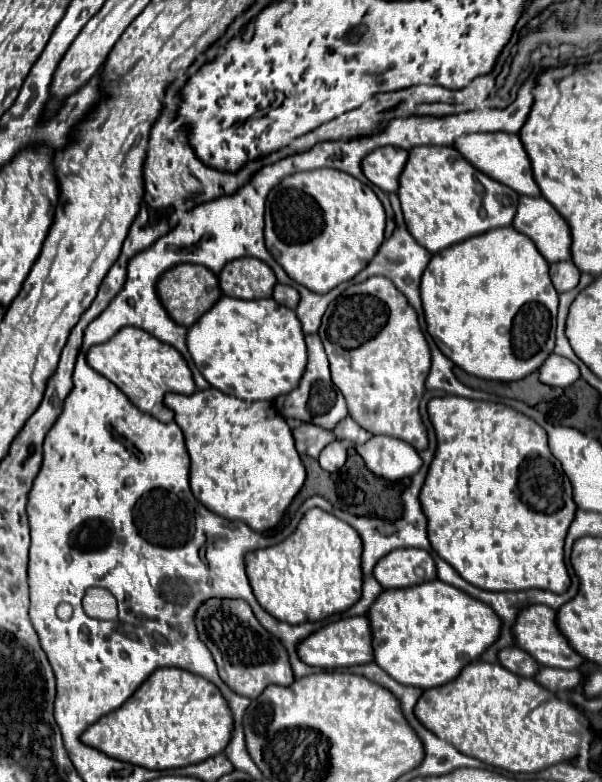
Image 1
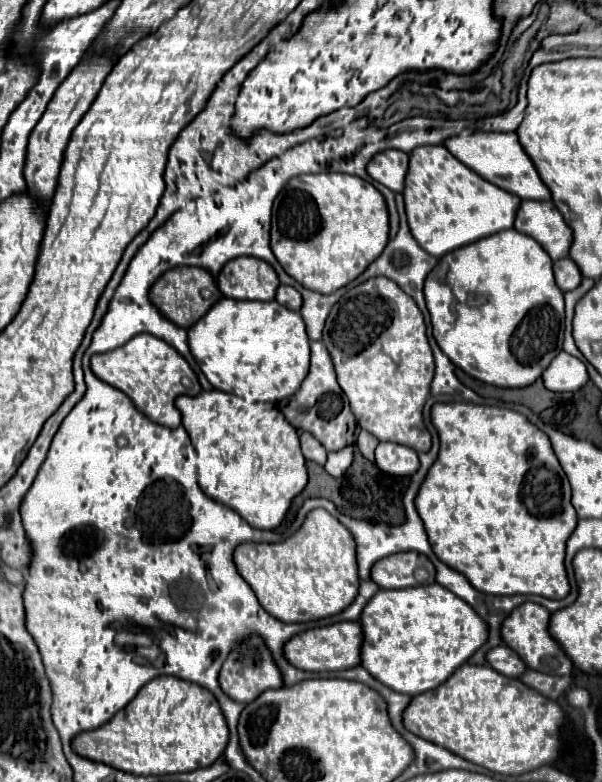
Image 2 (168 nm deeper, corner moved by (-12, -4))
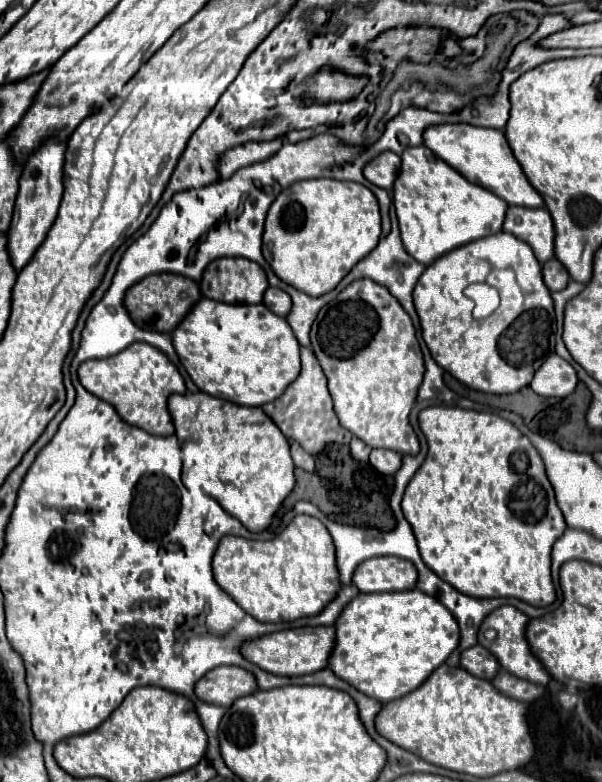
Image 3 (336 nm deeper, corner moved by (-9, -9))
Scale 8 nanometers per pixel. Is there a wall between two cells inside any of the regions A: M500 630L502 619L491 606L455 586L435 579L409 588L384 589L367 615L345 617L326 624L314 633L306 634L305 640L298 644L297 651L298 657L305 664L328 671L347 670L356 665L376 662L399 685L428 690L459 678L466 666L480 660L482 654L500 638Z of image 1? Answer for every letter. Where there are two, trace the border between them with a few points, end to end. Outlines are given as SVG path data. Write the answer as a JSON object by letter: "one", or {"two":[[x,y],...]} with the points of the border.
{"A":{"two":[[366,616],[369,618],[370,644],[373,650],[374,661]]}}

